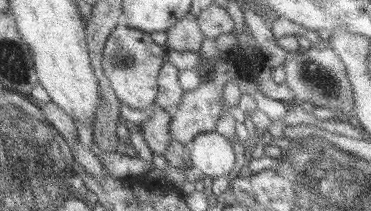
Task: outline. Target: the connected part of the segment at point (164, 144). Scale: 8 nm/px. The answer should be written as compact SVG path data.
M157 104L152 106L150 111L149 120L140 125L149 148L158 155L172 159L170 154L170 143L173 139L171 132L172 111L165 110Z

